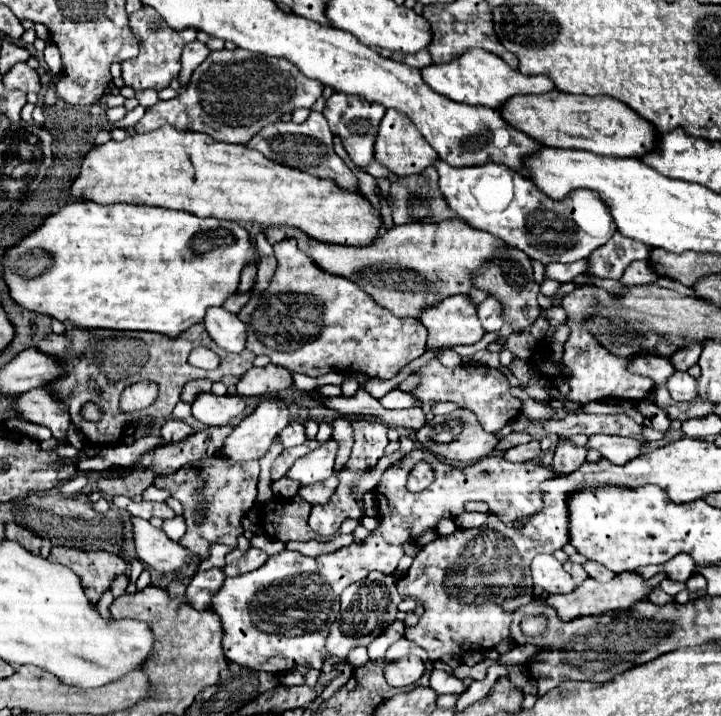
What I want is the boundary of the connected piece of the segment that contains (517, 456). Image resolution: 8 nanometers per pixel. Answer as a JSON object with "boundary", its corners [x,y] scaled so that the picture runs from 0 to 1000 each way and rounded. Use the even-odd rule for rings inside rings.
{"boundary":[[[738,615],[738,617],[724,620],[724,623],[713,623],[713,626],[699,631],[699,640],[707,645],[735,645],[735,642],[743,642],[749,637],[752,637],[752,626],[749,626],[746,615]]]}

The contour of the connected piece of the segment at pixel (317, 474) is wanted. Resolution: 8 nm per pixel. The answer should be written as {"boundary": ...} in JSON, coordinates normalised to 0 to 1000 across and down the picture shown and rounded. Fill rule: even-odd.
{"boundary":[[[455,615],[444,626],[413,640],[408,651],[399,656],[399,665],[416,670],[419,679],[433,676],[433,673],[447,673],[458,668],[463,659],[466,631],[469,631],[469,620],[463,615]]]}

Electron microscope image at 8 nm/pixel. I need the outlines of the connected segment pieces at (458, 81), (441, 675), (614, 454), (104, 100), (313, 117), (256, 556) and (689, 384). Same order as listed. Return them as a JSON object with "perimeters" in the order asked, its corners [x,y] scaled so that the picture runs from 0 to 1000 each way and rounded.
{"perimeters":[[[[649,70],[641,81],[632,81],[621,89],[599,89],[585,95],[588,115],[602,123],[607,131],[644,145],[669,145],[680,151],[693,151],[705,137],[718,131],[755,131],[768,126],[768,115],[760,106],[727,106],[718,98],[710,98],[696,81],[674,70]]],[[[602,936],[596,944],[596,958],[605,969],[641,969],[646,966],[646,955],[635,947],[630,947],[627,941],[616,939],[616,936]]],[[[824,606],[816,612],[813,620],[816,628],[829,628],[835,640],[852,645],[854,651],[868,648],[874,640],[882,640],[885,634],[896,631],[896,623],[879,612],[863,612],[863,609],[840,609],[840,606]]],[[[147,128],[136,137],[136,145],[144,145],[144,148],[169,148],[175,142],[175,137],[169,131],[155,131],[155,128]]],[[[430,156],[427,168],[419,170],[419,173],[391,170],[391,168],[380,170],[380,173],[372,173],[355,190],[350,190],[341,198],[341,204],[358,209],[361,215],[366,215],[369,221],[374,221],[380,226],[391,226],[397,232],[416,235],[416,237],[422,237],[427,243],[436,243],[441,249],[460,249],[469,260],[477,260],[480,265],[497,263],[497,249],[474,226],[474,221],[463,212],[463,207],[460,207],[460,184],[455,179],[452,165],[444,156]]],[[[347,765],[347,768],[330,774],[327,782],[319,782],[311,793],[311,802],[313,804],[333,804],[333,802],[341,802],[341,799],[361,793],[363,788],[369,788],[369,782],[372,782],[372,774],[366,768]]],[[[935,520],[924,531],[924,545],[929,547],[935,561],[957,561],[965,550],[965,531],[954,520]]]]}

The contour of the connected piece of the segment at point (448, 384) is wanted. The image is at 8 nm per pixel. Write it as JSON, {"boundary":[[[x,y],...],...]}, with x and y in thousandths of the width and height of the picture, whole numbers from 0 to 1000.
{"boundary":[[[599,500],[594,508],[574,517],[574,522],[583,525],[580,539],[569,547],[583,561],[630,561],[635,570],[649,570],[660,578],[663,592],[674,603],[691,603],[696,601],[710,584],[721,578],[724,561],[718,556],[710,556],[707,536],[689,515],[674,511],[655,511],[655,508],[638,508],[632,514],[619,514],[607,506],[607,500]]]}

